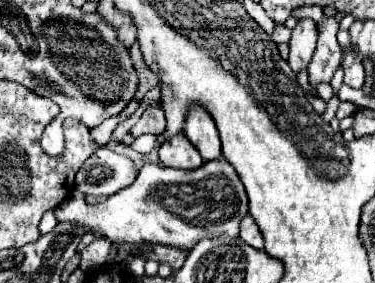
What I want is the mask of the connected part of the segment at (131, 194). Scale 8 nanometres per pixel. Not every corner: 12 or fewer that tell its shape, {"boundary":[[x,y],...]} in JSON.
{"boundary":[[226,158],[196,170],[144,164],[90,206],[72,192],[56,220],[110,242],[184,250],[238,238],[246,190]]}

